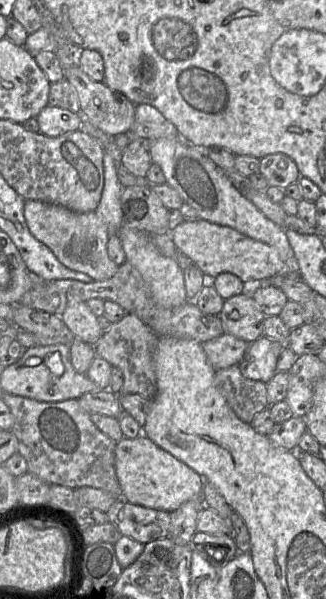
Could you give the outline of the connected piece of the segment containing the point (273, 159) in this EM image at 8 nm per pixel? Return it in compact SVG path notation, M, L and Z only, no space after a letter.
M283 153L270 154L260 159L260 173L266 178L269 186L283 190L301 178L296 163Z

